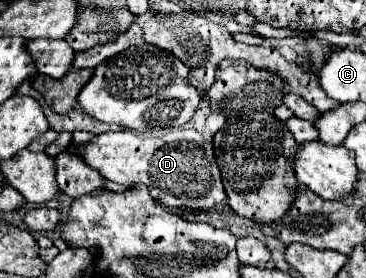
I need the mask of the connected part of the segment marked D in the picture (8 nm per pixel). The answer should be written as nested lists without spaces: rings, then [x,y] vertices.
[[[195,129],[171,131],[163,137],[139,137],[133,131],[101,133],[79,149],[69,145],[67,151],[77,153],[87,165],[95,167],[95,171],[109,181],[125,187],[135,183],[147,185],[151,197],[167,207],[211,209],[227,199],[213,155],[213,143]]]

